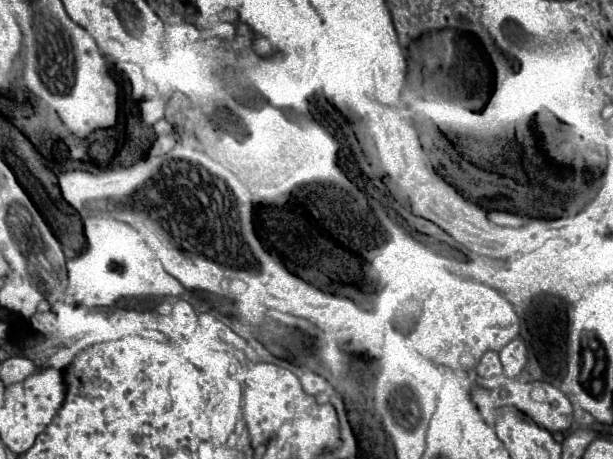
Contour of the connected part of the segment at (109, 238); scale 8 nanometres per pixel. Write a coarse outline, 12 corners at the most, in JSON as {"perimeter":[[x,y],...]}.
{"perimeter":[[86,218],[66,292],[88,308],[180,296],[138,232]]}

